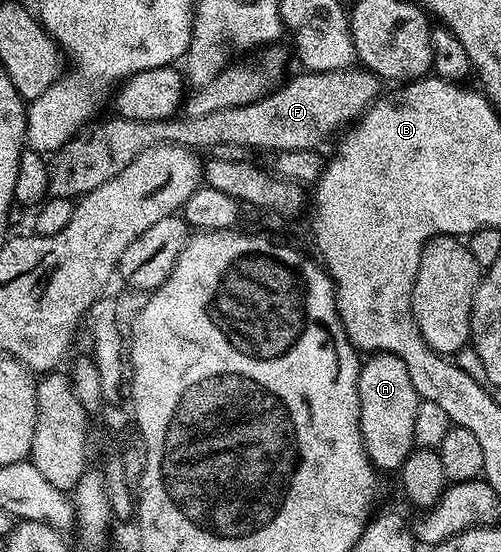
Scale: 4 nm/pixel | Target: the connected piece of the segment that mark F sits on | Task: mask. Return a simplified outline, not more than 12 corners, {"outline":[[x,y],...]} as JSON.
{"outline":[[364,67],[299,73],[250,104],[94,124],[49,194],[85,196],[143,151],[317,149],[382,92]]}

